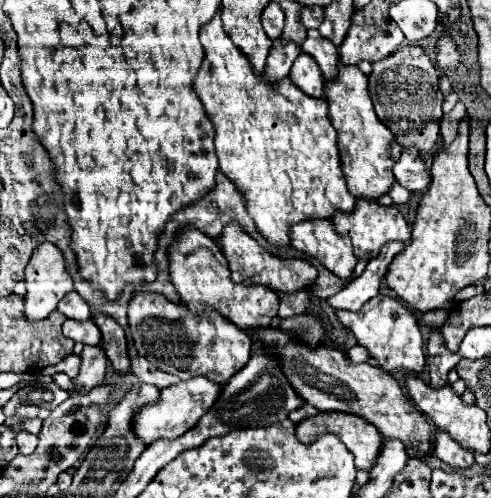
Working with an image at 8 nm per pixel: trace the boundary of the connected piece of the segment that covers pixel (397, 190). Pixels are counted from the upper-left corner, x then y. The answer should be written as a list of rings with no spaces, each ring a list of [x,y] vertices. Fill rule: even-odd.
[[[394,181],[394,185],[390,187],[390,197],[392,197],[392,201],[394,201],[396,205],[400,205],[400,203],[406,203],[406,201],[410,199],[410,193]]]

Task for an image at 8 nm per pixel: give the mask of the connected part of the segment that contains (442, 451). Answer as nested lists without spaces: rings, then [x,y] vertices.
[[[436,431],[434,455],[452,467],[470,467],[474,463],[474,453],[464,451],[446,431]]]

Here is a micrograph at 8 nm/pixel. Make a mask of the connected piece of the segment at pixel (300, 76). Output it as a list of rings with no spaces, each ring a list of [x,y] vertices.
[[[304,53],[298,55],[298,59],[292,65],[290,77],[292,77],[294,85],[300,87],[306,95],[322,97],[324,77],[322,77],[322,71],[318,69],[318,63],[310,55],[304,55]]]

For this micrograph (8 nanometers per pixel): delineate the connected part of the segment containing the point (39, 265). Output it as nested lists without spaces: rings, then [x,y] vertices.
[[[42,243],[40,247],[36,247],[36,251],[32,253],[32,259],[26,265],[26,309],[24,315],[32,321],[40,321],[46,319],[58,305],[58,301],[70,293],[74,289],[72,277],[66,271],[66,261],[62,257],[62,251],[54,245],[54,243]]]

